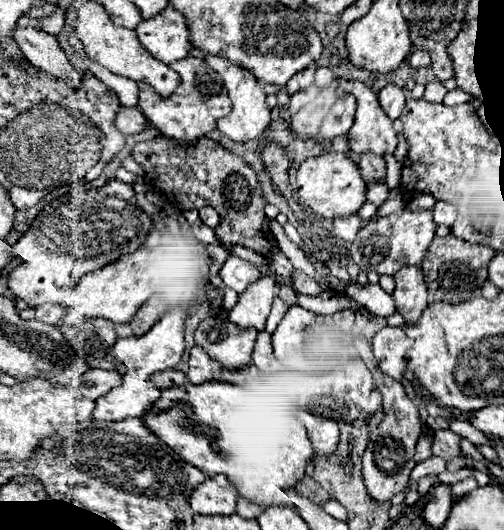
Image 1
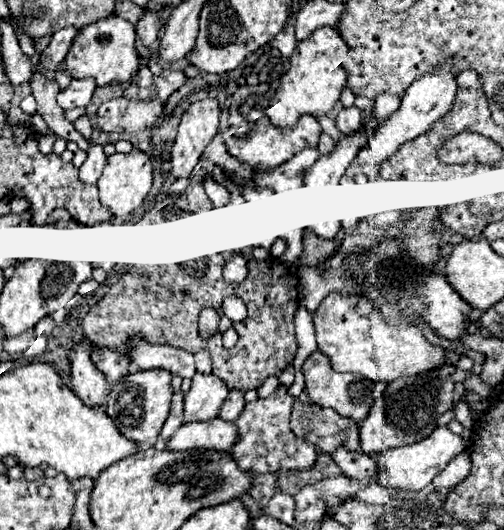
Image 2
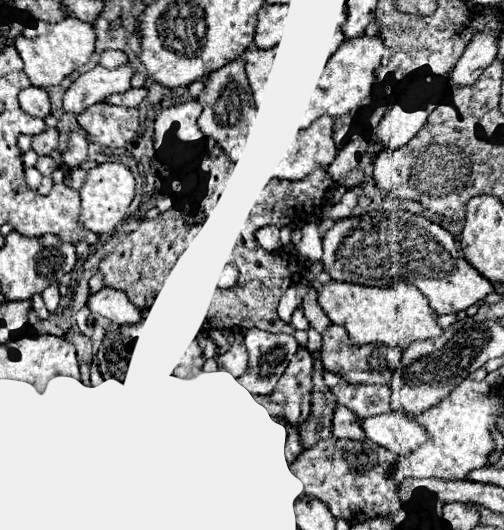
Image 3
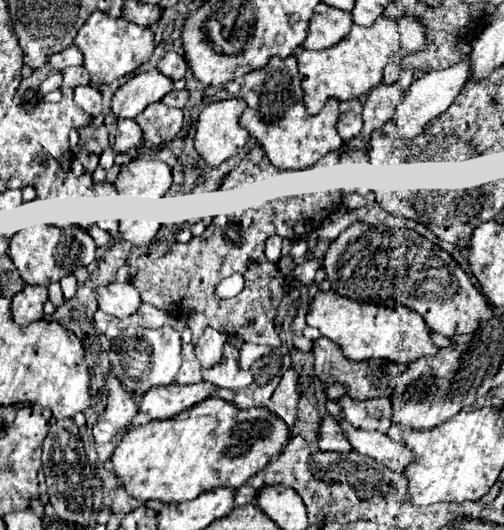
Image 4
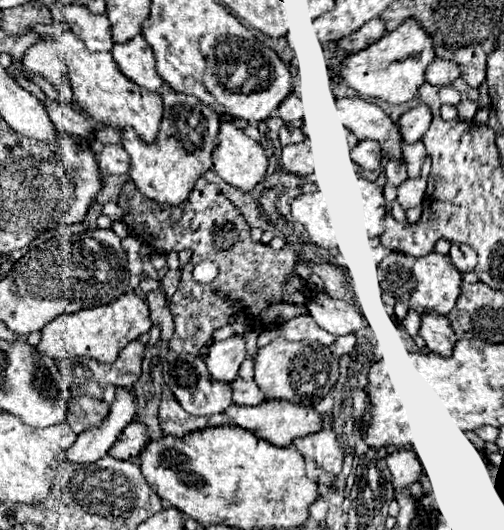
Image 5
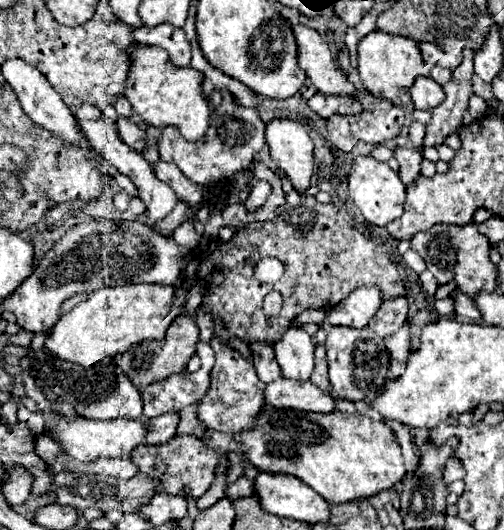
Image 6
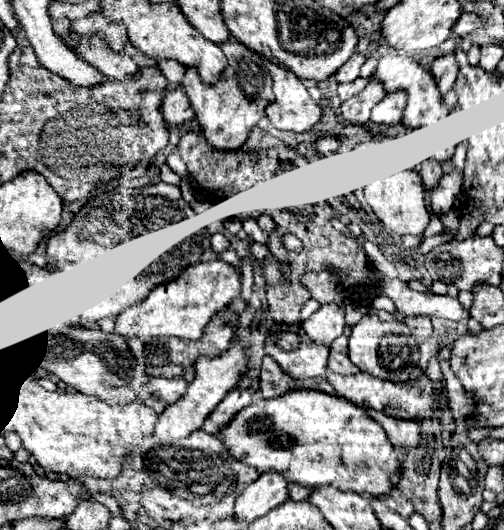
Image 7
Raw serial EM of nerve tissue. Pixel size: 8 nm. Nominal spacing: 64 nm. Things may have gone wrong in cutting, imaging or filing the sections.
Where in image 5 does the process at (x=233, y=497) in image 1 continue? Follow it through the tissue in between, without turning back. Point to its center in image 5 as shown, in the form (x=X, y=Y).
(x=166, y=529)

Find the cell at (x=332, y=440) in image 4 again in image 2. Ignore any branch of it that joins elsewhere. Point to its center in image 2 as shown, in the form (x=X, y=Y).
(x=355, y=465)

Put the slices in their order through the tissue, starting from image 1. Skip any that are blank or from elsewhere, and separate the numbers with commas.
1, 7, 5, 4, 3, 6, 2

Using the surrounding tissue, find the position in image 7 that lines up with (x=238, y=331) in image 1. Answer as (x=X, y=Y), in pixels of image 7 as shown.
(x=315, y=337)

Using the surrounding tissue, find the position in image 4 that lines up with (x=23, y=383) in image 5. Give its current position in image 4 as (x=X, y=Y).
(x=441, y=382)

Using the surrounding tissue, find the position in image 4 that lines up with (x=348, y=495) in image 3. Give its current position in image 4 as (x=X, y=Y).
(x=322, y=492)

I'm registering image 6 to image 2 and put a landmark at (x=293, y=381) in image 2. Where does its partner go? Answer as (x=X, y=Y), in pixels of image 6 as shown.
(x=204, y=346)

